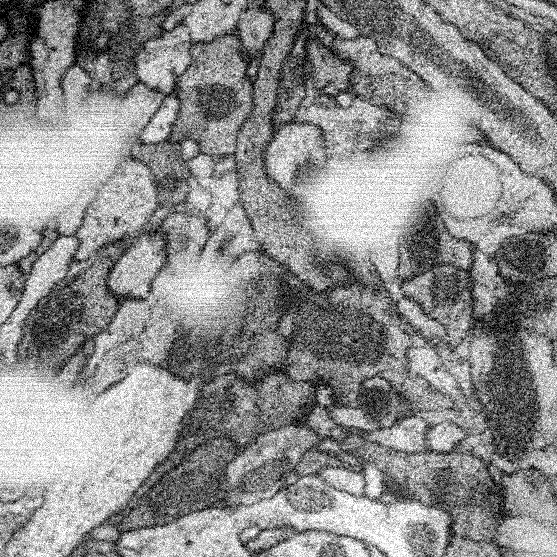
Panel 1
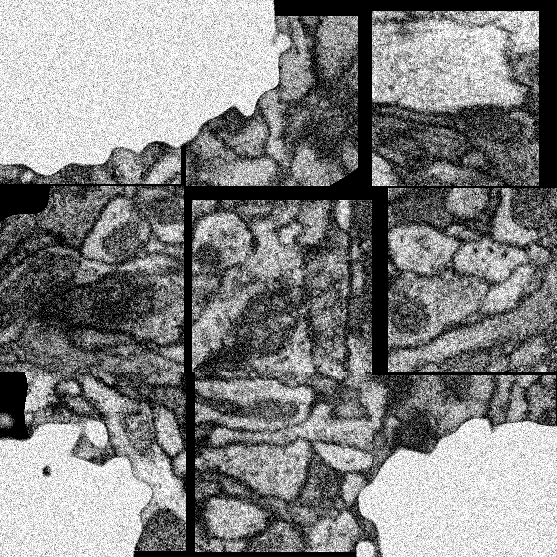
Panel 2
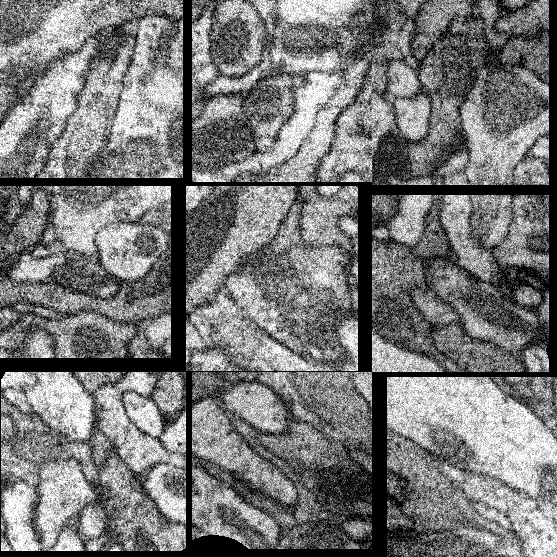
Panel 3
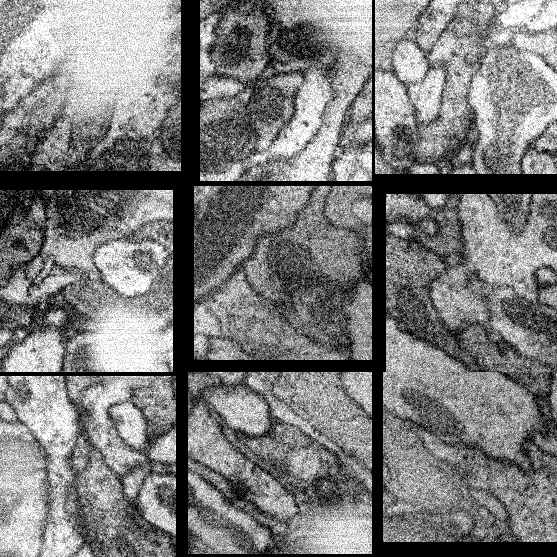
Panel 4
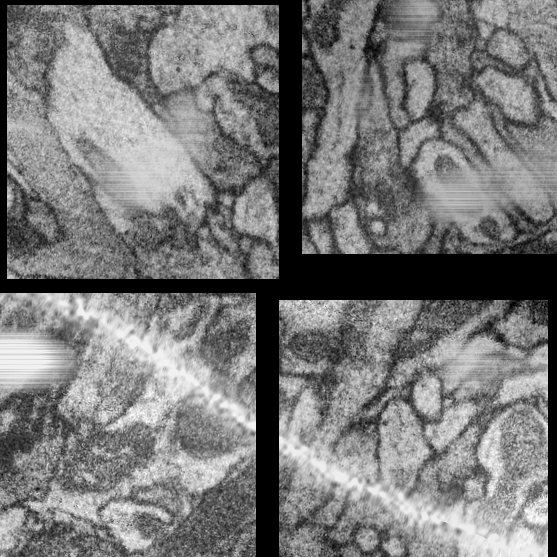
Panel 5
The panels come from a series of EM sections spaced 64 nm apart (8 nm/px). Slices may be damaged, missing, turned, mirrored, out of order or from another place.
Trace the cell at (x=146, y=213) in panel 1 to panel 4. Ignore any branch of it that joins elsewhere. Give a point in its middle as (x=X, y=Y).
(x=200, y=437)

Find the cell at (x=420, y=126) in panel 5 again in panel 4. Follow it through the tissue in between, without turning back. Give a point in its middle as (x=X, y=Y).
(x=131, y=483)

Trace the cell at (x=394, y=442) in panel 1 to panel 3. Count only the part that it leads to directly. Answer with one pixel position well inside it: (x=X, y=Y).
(x=412, y=115)

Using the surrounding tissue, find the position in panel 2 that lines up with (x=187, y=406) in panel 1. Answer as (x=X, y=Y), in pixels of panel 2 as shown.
(x=475, y=99)

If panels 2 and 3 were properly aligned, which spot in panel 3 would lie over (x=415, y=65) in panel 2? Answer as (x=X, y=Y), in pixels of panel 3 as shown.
(x=468, y=419)

